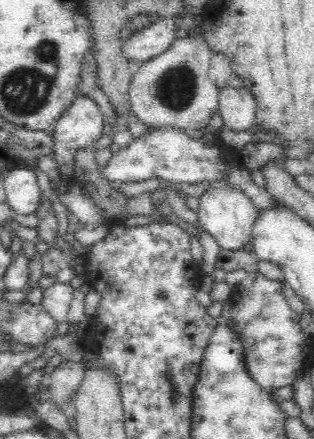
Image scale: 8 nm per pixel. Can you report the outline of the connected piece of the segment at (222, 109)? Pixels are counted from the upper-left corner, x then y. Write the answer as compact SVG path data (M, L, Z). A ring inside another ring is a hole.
M227 86L218 94L218 111L231 130L249 130L256 124L257 103L247 88Z

